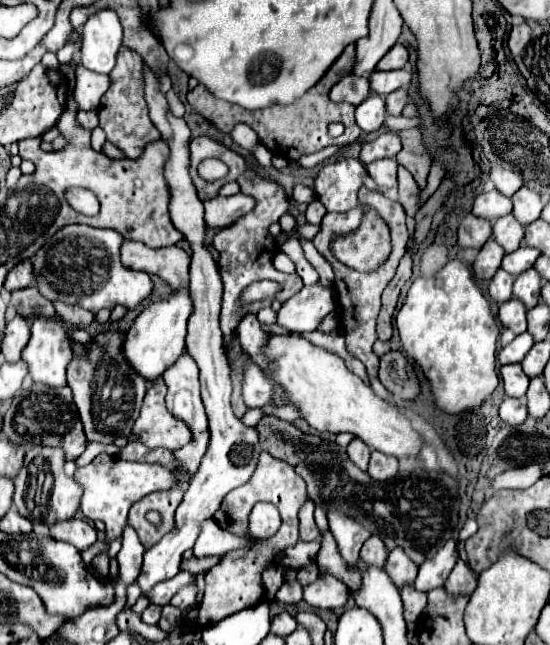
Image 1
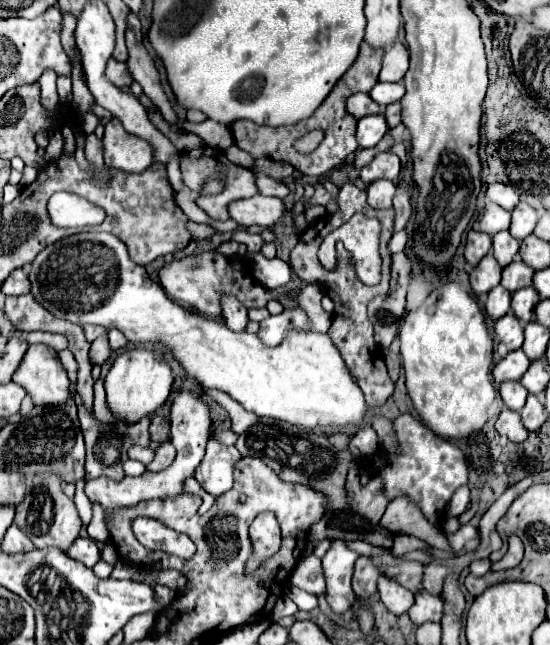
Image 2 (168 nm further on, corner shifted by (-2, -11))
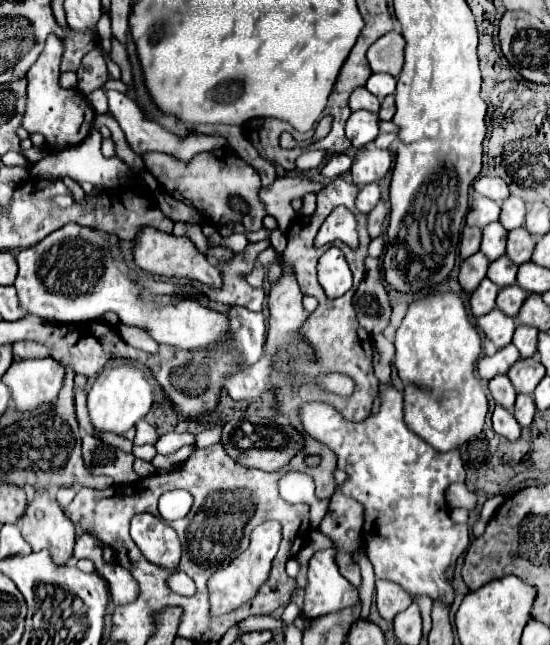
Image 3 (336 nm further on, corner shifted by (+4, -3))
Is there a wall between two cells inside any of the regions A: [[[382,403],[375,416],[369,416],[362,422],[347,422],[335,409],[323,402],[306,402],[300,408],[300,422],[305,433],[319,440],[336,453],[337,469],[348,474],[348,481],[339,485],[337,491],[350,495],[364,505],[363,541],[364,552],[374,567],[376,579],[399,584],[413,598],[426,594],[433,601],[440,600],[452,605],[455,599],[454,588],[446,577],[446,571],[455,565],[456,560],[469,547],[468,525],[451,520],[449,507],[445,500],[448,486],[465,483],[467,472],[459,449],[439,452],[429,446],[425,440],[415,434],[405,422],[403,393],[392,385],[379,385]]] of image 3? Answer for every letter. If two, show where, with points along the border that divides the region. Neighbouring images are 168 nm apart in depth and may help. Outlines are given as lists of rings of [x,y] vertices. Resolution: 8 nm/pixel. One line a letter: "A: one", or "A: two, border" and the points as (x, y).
A: one

